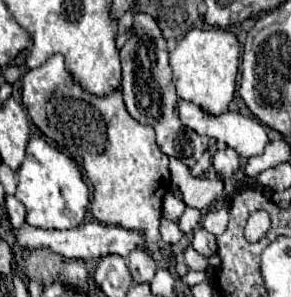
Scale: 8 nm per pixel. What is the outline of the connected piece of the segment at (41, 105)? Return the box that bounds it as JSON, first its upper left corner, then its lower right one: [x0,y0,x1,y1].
[22,55,170,243]

